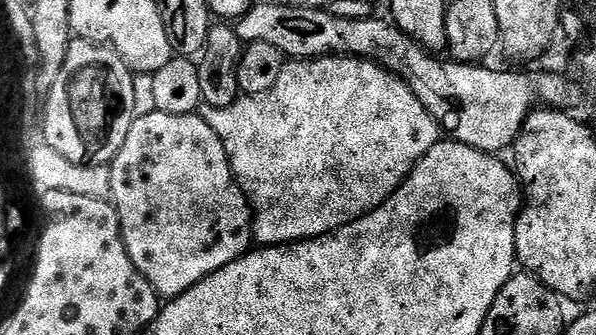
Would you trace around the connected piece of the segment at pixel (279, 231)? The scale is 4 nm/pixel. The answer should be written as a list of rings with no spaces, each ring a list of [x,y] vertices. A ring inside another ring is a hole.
[[[326,55],[322,59],[296,59],[285,64],[287,67],[277,72],[274,77],[274,84],[268,93],[264,93],[260,97],[239,97],[234,104],[229,105],[228,108],[213,108],[203,102],[200,108],[200,114],[204,121],[208,121],[208,125],[212,125],[212,133],[216,133],[216,137],[220,137],[220,141],[224,145],[224,153],[228,153],[228,161],[230,168],[234,174],[234,180],[240,185],[240,189],[246,194],[246,199],[250,202],[250,210],[254,212],[254,243],[263,247],[279,247],[285,243],[299,243],[305,239],[315,239],[321,235],[332,233],[336,229],[340,229],[344,225],[348,225],[352,221],[356,221],[360,217],[364,217],[368,213],[372,213],[376,208],[385,201],[388,196],[397,191],[398,186],[407,179],[412,173],[412,169],[420,162],[422,158],[428,153],[428,149],[432,149],[432,145],[436,145],[440,141],[440,128],[437,121],[432,117],[432,113],[428,111],[420,103],[414,95],[409,83],[400,76],[394,75],[393,72],[386,70],[381,64],[375,63],[373,59],[353,59],[350,55]]]

